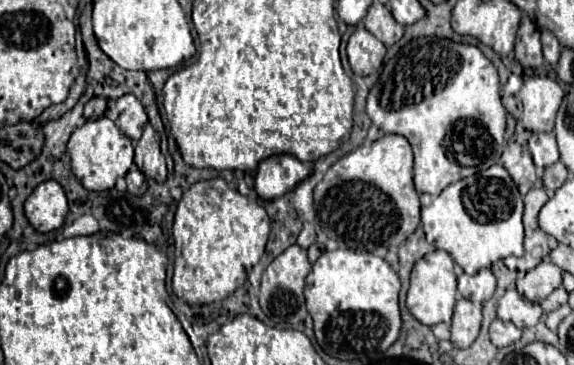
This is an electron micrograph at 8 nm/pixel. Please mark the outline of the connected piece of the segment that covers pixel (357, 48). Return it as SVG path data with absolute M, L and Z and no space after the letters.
M358 26L348 40L346 52L348 52L352 72L356 76L368 76L382 66L386 46L374 34L370 34L364 26Z

